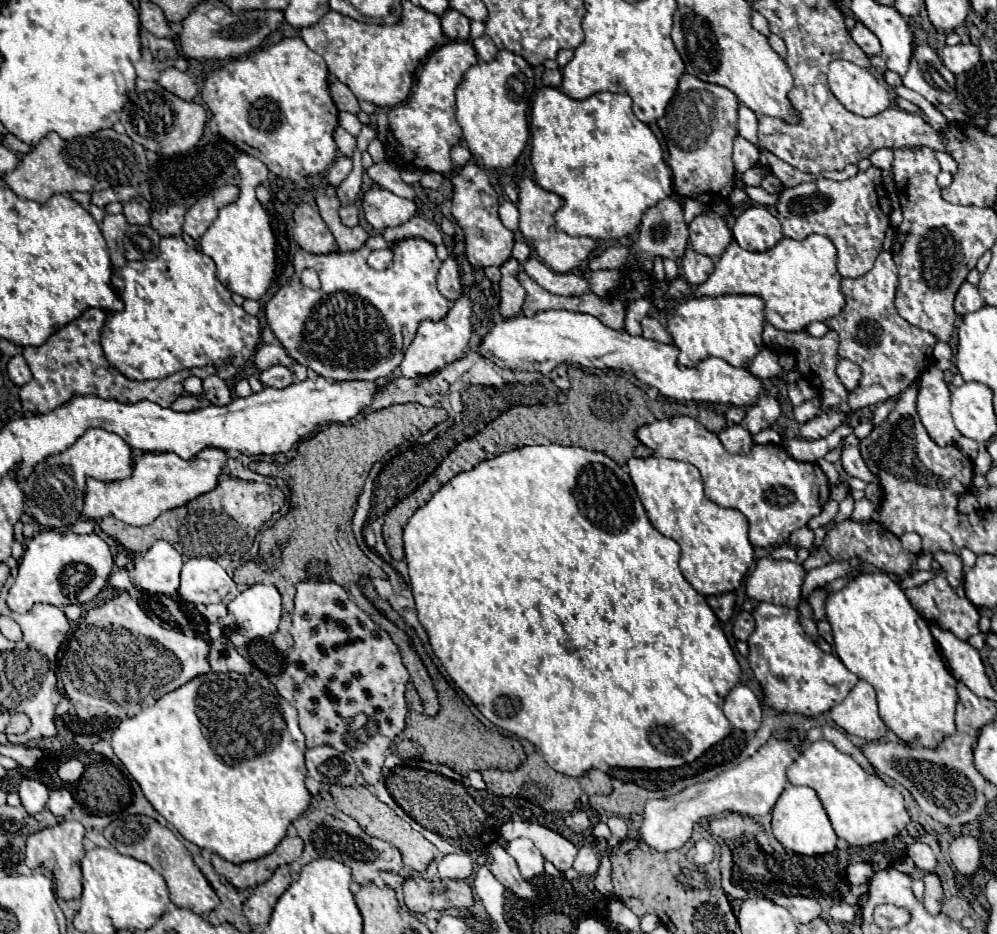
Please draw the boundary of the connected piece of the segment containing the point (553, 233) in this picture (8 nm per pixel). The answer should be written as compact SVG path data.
M524 178L518 184L518 212L520 212L520 222L518 222L518 232L534 246L536 254L544 264L548 264L556 272L568 272L576 270L580 264L584 264L590 254L596 250L596 240L592 238L572 238L564 232L558 232L552 220L552 214L562 206L562 198L554 192L548 192L540 188L534 180Z

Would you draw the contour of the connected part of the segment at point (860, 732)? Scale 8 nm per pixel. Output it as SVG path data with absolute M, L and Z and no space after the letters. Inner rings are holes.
M858 680L850 694L830 710L830 718L848 734L864 740L880 740L886 734L886 724L878 716L874 688L864 680Z

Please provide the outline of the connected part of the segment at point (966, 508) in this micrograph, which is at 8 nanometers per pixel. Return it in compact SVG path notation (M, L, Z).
M967 491L964 495L959 498L958 510L961 513L968 514L974 511L974 509L975 512L979 510L979 503L977 501L977 498L973 493L970 492L971 491Z

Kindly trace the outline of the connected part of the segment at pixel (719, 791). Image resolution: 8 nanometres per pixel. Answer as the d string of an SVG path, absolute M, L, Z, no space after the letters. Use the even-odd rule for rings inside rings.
M792 734L790 740L770 740L766 746L758 750L752 758L740 762L736 768L718 774L708 782L700 782L684 788L676 796L662 800L648 800L644 806L644 816L638 826L638 836L656 852L678 850L686 844L692 834L692 826L704 818L718 816L726 810L740 812L744 816L764 816L772 810L778 796L786 786L786 768L796 760L800 752L800 742L794 742L798 734Z

